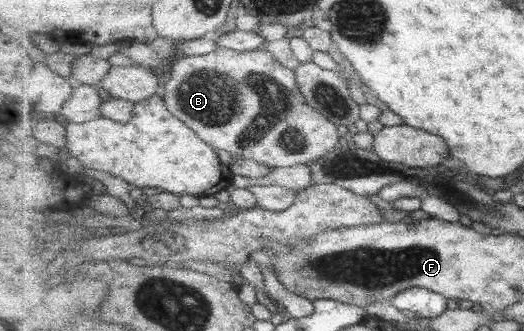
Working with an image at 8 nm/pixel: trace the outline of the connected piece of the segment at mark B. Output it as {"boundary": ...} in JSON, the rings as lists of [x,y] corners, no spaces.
{"boundary":[[[216,48],[211,53],[204,56],[190,55],[188,57],[178,57],[174,61],[171,77],[164,85],[165,94],[163,98],[168,110],[171,111],[173,115],[176,115],[176,118],[187,123],[188,126],[196,132],[196,135],[204,140],[204,142],[207,142],[214,148],[225,150],[232,155],[233,158],[241,157],[246,160],[254,160],[260,164],[273,168],[290,167],[298,164],[306,165],[316,162],[323,156],[326,156],[329,152],[332,152],[332,150],[338,146],[338,142],[343,143],[343,140],[338,136],[338,128],[331,122],[331,119],[307,103],[306,98],[303,96],[303,91],[299,89],[295,70],[287,68],[283,63],[280,63],[272,52],[268,52],[268,50],[265,51],[266,52],[262,52],[260,49],[257,49],[256,51],[236,51],[226,48]]]}

